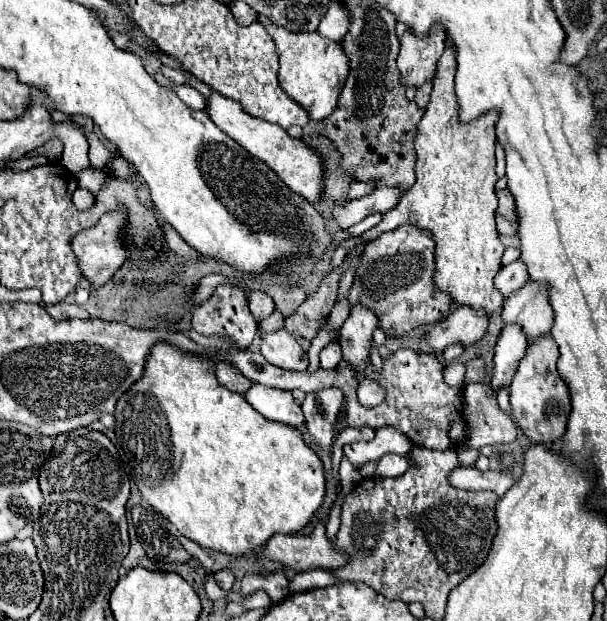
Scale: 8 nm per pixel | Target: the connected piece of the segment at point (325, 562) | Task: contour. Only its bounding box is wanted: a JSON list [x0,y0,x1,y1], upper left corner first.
[262,524,350,572]

